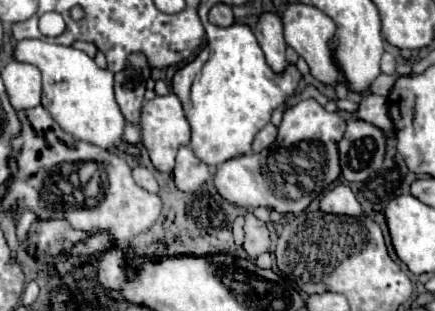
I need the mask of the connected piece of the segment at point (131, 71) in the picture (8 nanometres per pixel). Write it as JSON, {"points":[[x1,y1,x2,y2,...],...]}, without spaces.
{"points":[[135,52,127,58,127,66,115,74,115,98,127,122,139,124,145,82,151,76,151,68,143,52]]}

